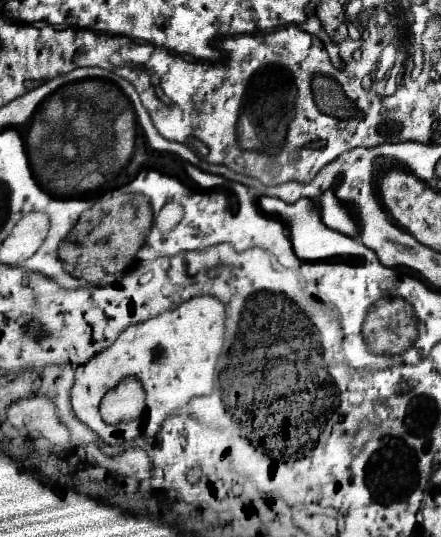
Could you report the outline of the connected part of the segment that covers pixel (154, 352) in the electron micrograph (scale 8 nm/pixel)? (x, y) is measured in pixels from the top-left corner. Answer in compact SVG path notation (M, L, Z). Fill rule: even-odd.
M196 296L196 298L180 304L174 310L168 310L160 316L150 318L148 322L126 328L120 334L120 338L108 350L104 350L102 354L98 354L96 358L92 358L90 362L82 364L76 370L76 382L74 382L74 388L72 388L72 408L74 408L76 418L80 422L84 422L90 430L94 430L106 444L108 444L108 430L120 432L124 436L124 440L152 438L160 430L166 416L172 414L172 410L184 406L194 396L206 396L206 394L212 392L212 388L214 388L214 366L216 366L218 354L220 354L222 342L224 342L224 316L226 316L224 306L214 296ZM128 376L140 380L140 384L146 392L144 412L130 422L120 422L120 424L110 426L100 418L100 402L102 402L106 392L114 390Z

